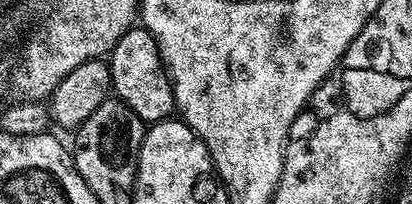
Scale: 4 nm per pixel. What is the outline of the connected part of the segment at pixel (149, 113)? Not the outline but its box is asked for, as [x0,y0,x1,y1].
[109,28,176,124]

